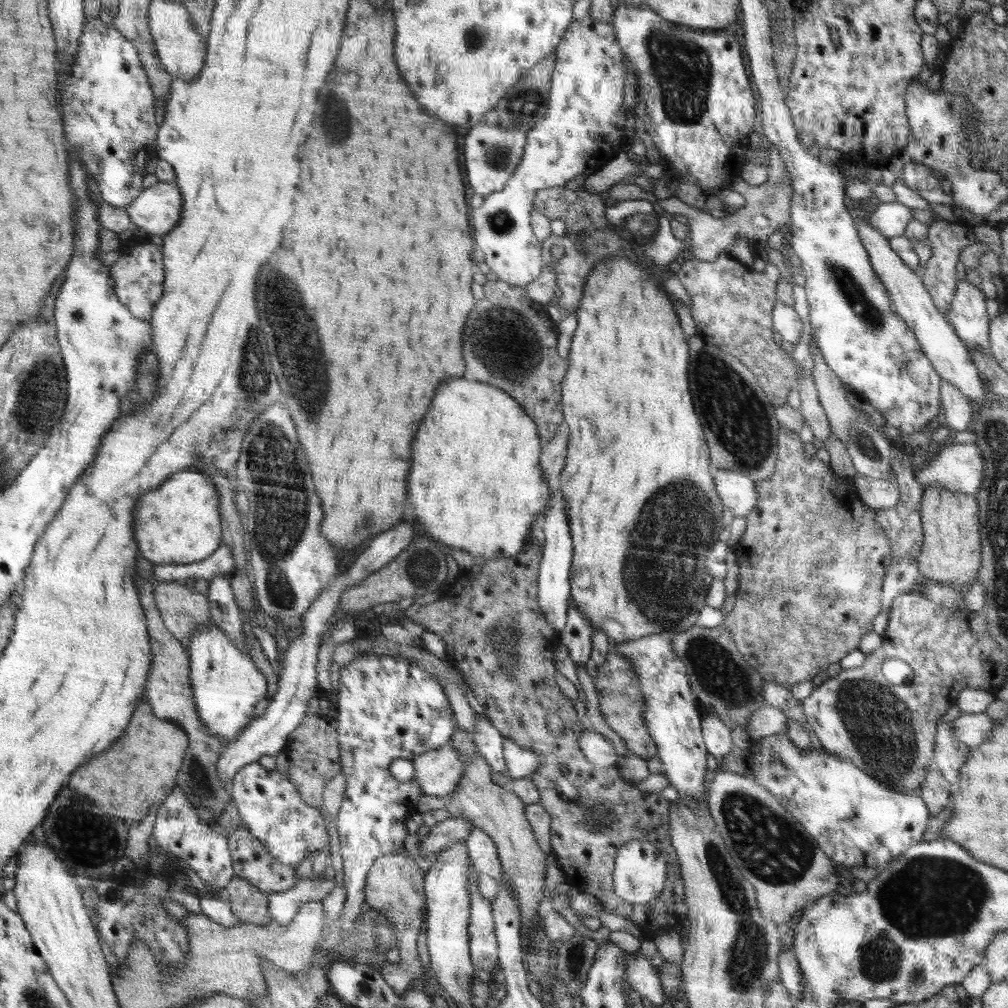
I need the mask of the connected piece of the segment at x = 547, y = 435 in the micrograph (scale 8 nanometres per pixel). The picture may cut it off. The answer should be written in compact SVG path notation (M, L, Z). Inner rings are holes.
M496 280L496 282L486 282L484 284L484 298L480 300L480 304L476 304L476 312L472 312L472 320L468 320L468 336L464 336L464 356L468 356L468 380L480 380L480 382L486 382L486 384L494 385L496 388L503 389L504 392L511 394L519 404L524 404L524 408L528 408L528 412L532 412L532 416L536 416L536 424L540 424L540 437L542 445L546 445L550 442L555 434L556 430L560 429L563 424L563 404L561 397L561 386L567 373L567 364L557 353L557 336L558 328L552 326L549 314L546 312L546 306L539 301L534 301L527 293L527 290L523 286L510 285L502 280Z

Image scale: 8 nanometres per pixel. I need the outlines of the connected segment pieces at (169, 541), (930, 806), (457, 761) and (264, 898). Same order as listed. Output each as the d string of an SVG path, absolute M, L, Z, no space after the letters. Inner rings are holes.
M198 470L176 473L164 488L148 491L142 499L138 500L138 508L134 512L134 529L136 541L140 548L140 555L152 564L186 565L208 559L222 546L222 513L220 509L220 496L218 487L211 477L204 476Z
M930 770L920 786L922 801L931 816L942 812L952 802L954 787L948 783L938 770Z
M443 744L444 748L438 747L434 751L428 751L412 760L414 765L414 782L418 782L420 789L424 789L425 796L435 796L445 798L452 792L457 791L460 782L463 782L464 775L467 774L468 765L464 765L462 756L459 756L459 749L454 744Z
M234 877L224 888L232 912L248 923L263 925L271 920L268 912L268 895L260 892L242 877Z

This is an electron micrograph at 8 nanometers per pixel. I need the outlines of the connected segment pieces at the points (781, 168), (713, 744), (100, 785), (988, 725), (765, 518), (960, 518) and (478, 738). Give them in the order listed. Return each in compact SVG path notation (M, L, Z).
M772 145L767 154L769 166L767 169L767 179L760 186L742 185L740 182L735 184L736 190L742 192L746 199L746 205L737 211L729 211L725 218L715 218L709 213L702 212L698 207L686 206L686 202L678 198L668 198L664 200L660 207L671 215L681 214L689 219L690 229L690 251L691 258L698 260L714 261L724 251L730 251L735 244L735 240L741 236L748 239L751 244L764 244L770 234L774 234L781 226L790 222L790 201L792 200L792 185L790 175L787 173L786 165L780 158L775 145Z
M706 711L701 716L701 731L706 750L718 759L728 754L730 748L734 746L730 737L731 728L728 728L728 725L718 719L717 714L712 711Z
M146 699L139 702L129 726L132 728L124 731L122 740L119 738L108 747L104 756L96 756L96 760L84 764L84 768L68 782L68 788L86 794L98 808L128 820L128 825L140 822L150 806L159 806L172 794L190 746L187 733L179 725L160 720Z
M960 713L951 725L953 734L951 734L959 743L964 743L968 748L984 744L988 740L991 730L997 725L997 720L990 718L984 713Z
M780 428L777 432L777 459L776 470L772 478L756 480L755 485L759 494L758 502L752 512L746 516L747 527L742 538L734 546L740 571L738 589L736 590L736 602L732 610L725 614L724 626L732 633L735 645L742 656L762 675L765 682L775 682L785 687L792 687L799 682L812 681L818 672L826 671L829 664L839 660L849 652L859 648L861 638L873 631L873 620L881 612L881 590L883 578L891 566L891 544L882 528L876 524L876 510L864 505L856 495L856 491L849 479L838 478L816 456L806 457L804 443L798 433Z
M924 486L920 503L923 541L921 553L917 556L918 569L925 578L950 583L955 588L965 588L977 580L980 571L981 534L979 527L979 506L975 495L964 494L956 490L946 490L939 486Z
M476 715L475 732L472 735L477 751L484 757L492 772L507 773L506 761L503 757L504 739L497 728L484 715Z

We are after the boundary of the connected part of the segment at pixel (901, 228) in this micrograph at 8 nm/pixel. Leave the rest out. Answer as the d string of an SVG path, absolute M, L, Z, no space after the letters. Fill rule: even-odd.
M898 201L877 204L868 213L868 220L873 227L888 240L904 235L912 219L911 208Z

